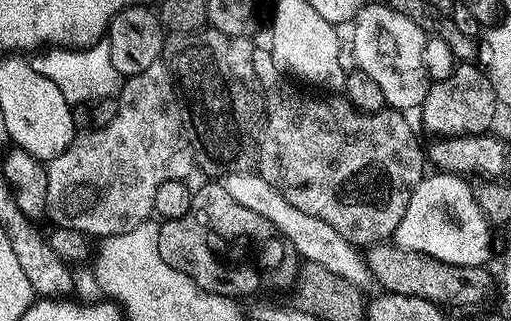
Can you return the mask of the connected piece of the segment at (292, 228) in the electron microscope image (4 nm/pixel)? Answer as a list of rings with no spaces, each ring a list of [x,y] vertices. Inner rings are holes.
[[[251,171],[251,173],[228,172],[225,184],[231,198],[236,203],[241,203],[241,207],[249,207],[249,211],[261,215],[261,219],[269,219],[269,223],[273,223],[275,230],[291,244],[292,249],[299,254],[304,262],[319,264],[326,270],[333,271],[334,274],[349,280],[362,291],[369,290],[370,285],[373,285],[367,258],[356,246],[350,245],[341,235],[337,235],[337,231],[333,231],[333,227],[329,227],[329,223],[317,219],[317,215],[305,215],[305,211],[290,205],[285,199],[285,195],[281,195],[281,191],[277,191],[277,187],[273,187],[273,183],[266,181],[258,171]]]

